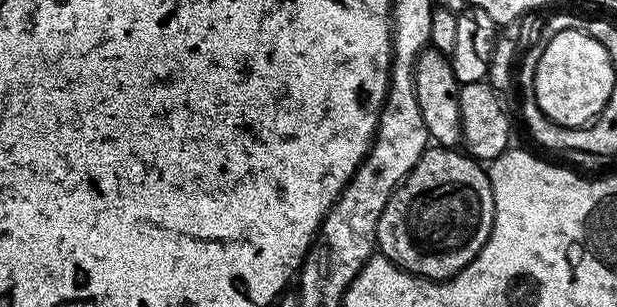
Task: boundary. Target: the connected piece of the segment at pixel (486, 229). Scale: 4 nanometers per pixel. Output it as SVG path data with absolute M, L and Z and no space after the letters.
M441 145L427 149L380 213L377 250L423 279L450 279L478 256L492 233L494 194L487 168L459 151Z

